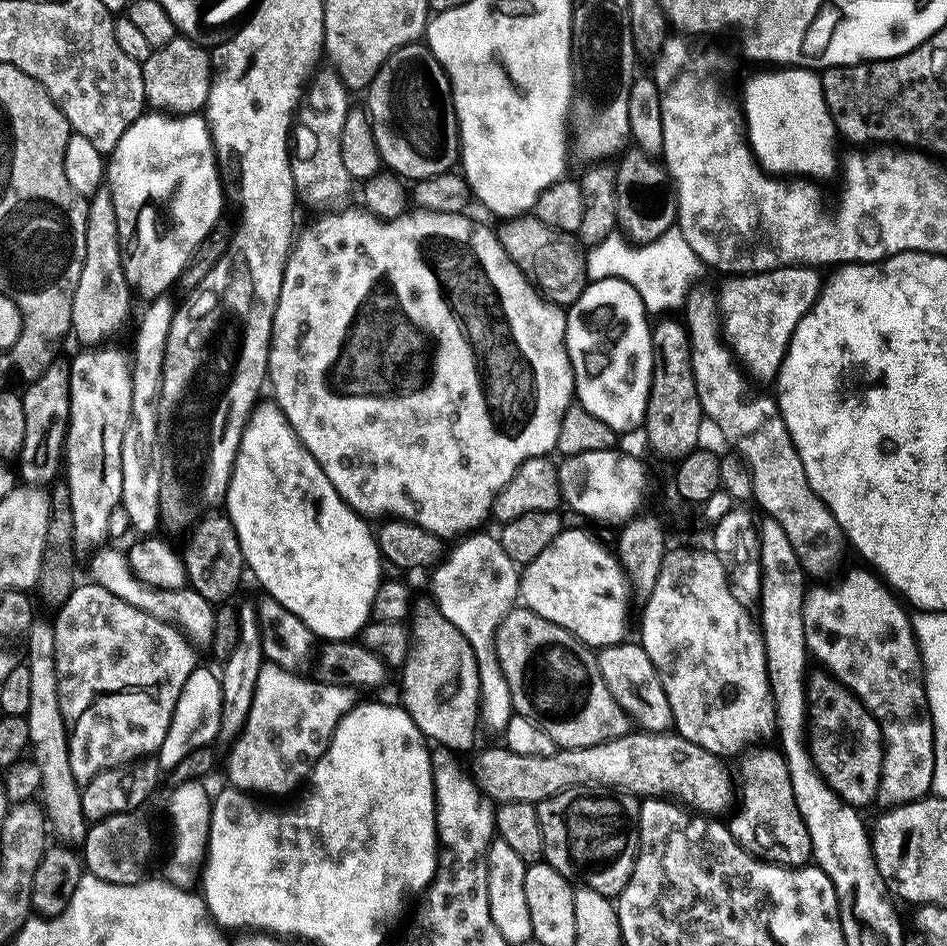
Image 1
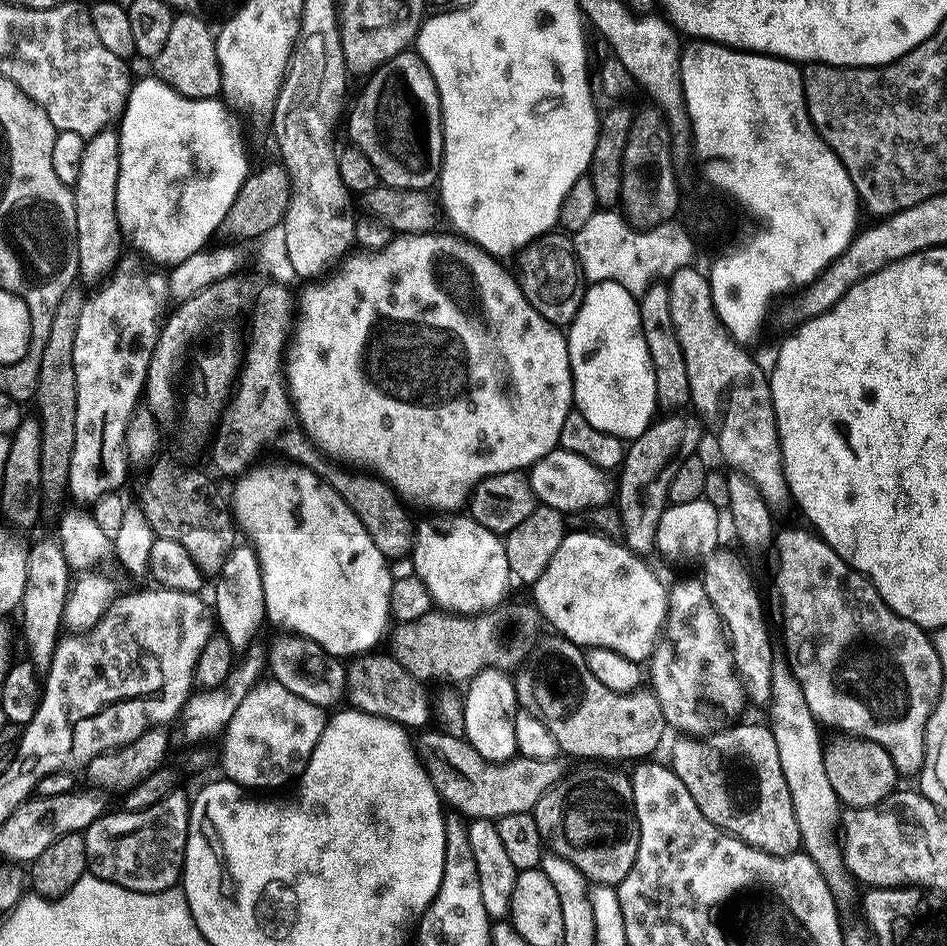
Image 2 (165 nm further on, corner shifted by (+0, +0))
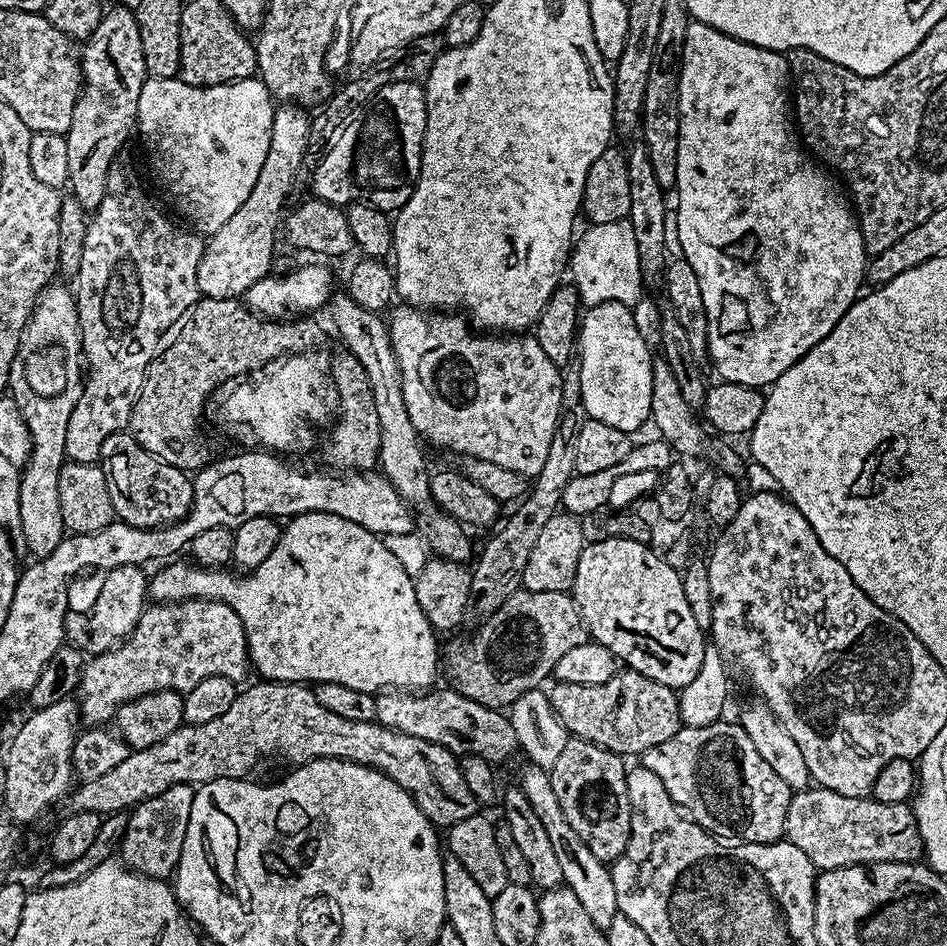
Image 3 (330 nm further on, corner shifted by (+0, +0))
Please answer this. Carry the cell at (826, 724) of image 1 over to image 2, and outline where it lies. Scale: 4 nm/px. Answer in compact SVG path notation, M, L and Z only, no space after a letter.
M844 738L836 749L825 755L826 778L830 778L830 786L834 786L834 794L841 805L848 808L875 808L883 804L893 792L897 791L897 761L883 748L867 738Z

